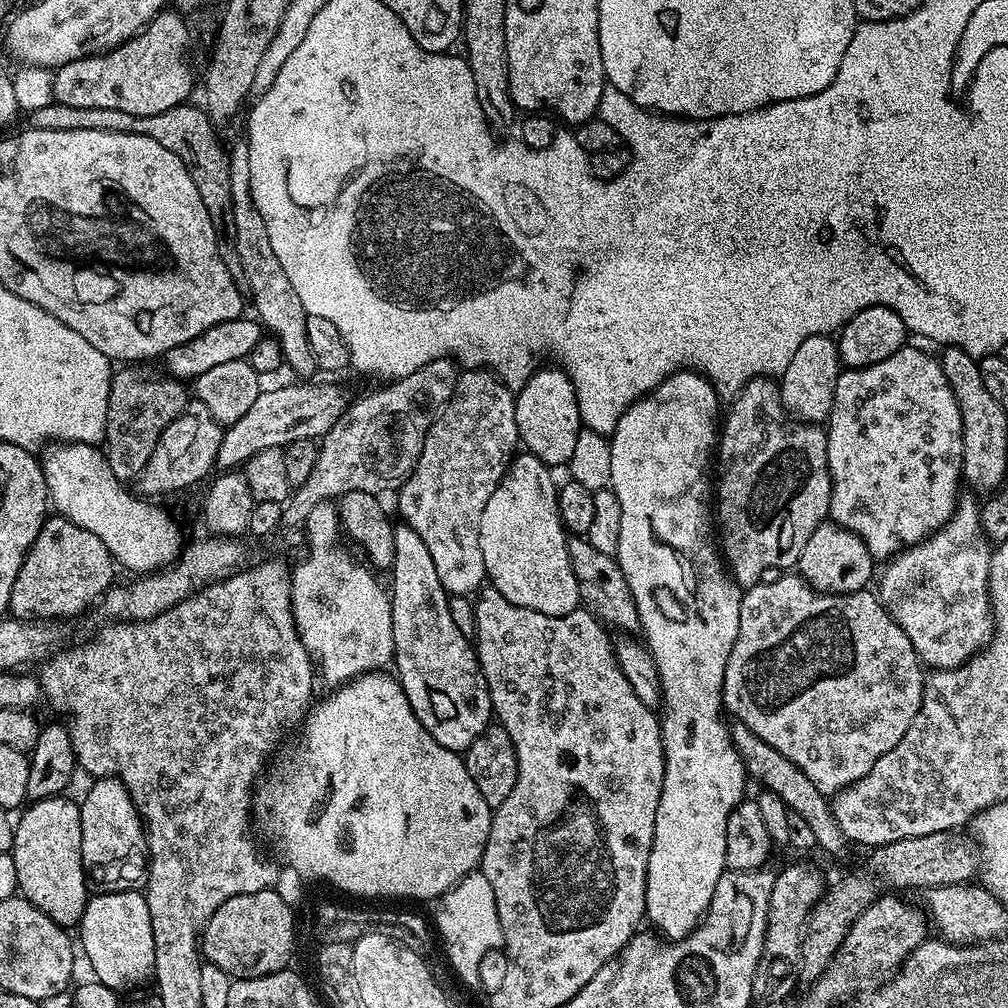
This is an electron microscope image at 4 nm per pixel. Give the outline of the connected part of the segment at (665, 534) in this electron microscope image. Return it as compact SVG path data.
M681 370L667 376L652 393L641 396L636 403L629 406L622 414L616 431L610 437L610 489L617 496L621 507L621 525L619 527L618 548L615 552L616 563L620 565L622 574L634 594L634 602L638 610L638 618L642 629L646 647L656 663L657 674L660 675L660 698L662 701L662 715L659 717L660 733L664 743L664 781L658 810L656 811L656 829L652 839L652 849L648 855L648 889L644 907L647 915L651 916L696 916L703 917L708 910L708 903L712 900L714 888L718 886L718 878L726 870L726 826L730 814L745 799L744 759L736 753L732 745L732 733L729 725L724 725L720 717L724 703L724 675L726 662L730 658L730 650L738 638L738 622L740 621L741 589L726 571L722 563L721 553L718 551L717 541L714 539L714 484L708 481L708 472L704 467L713 463L714 449L718 444L718 417L721 415L721 397L716 395L716 387L708 381L708 377L695 370Z

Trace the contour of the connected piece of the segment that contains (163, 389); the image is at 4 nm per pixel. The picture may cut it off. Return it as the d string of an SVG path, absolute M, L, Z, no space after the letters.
M124 376L113 383L109 390L108 417L102 451L114 470L114 478L122 482L135 481L140 471L150 462L162 430L174 422L189 407L188 392L183 383L175 378L168 380L143 380L140 376Z

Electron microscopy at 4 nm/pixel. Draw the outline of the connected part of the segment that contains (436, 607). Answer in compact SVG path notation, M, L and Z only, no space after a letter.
M397 523L393 527L394 560L390 569L390 599L392 601L392 629L394 630L395 675L400 681L402 690L412 707L412 715L421 728L426 729L442 747L449 748L457 754L470 747L474 738L478 738L488 728L493 719L492 699L488 693L488 683L480 669L480 659L476 656L473 641L464 636L454 626L448 609L449 593L444 591L434 570L434 560L422 538L409 524Z

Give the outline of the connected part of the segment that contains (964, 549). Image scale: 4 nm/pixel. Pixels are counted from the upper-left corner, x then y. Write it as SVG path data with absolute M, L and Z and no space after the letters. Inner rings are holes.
M961 495L956 502L956 511L943 528L922 543L905 548L899 556L891 557L883 565L884 573L878 576L878 595L884 609L895 618L898 626L902 626L917 656L932 670L960 668L973 656L985 651L994 635L992 595L988 593L994 548L988 536L981 531L981 505L976 502L977 497L972 496Z

